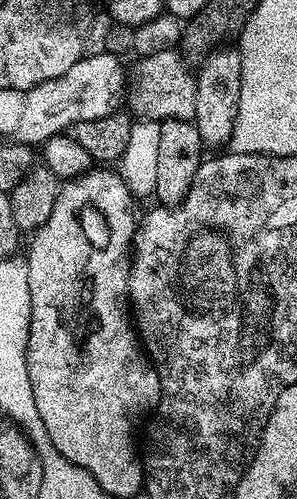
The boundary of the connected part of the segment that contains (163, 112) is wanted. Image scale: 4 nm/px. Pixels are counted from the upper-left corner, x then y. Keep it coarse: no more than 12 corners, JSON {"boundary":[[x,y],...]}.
{"boundary":[[176,49],[142,57],[126,107],[144,121],[195,118],[195,76]]}

